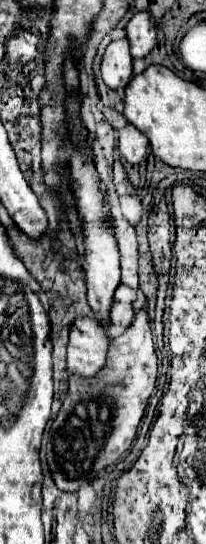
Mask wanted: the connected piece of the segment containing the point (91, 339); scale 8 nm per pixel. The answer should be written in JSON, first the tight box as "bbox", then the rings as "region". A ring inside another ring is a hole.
{"bbox":[67,317,109,377],"region":[[[79,317],[71,325],[69,347],[67,347],[67,369],[69,373],[91,377],[107,359],[109,337],[101,323],[93,317]]]}

